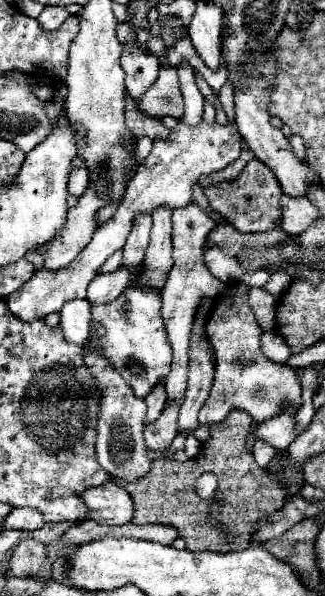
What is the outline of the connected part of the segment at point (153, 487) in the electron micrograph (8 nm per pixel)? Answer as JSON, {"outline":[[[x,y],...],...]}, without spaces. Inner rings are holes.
{"outline":[[[231,413],[225,423],[209,425],[209,439],[203,441],[197,457],[177,463],[177,461],[153,461],[149,473],[137,481],[125,481],[113,477],[123,489],[129,491],[135,513],[135,523],[163,523],[171,525],[185,539],[189,551],[241,551],[251,545],[251,533],[257,529],[261,517],[279,511],[285,505],[287,491],[271,477],[269,471],[257,467],[251,445],[253,429],[257,423],[247,413]],[[203,473],[215,473],[219,487],[211,499],[201,499],[193,485]]]}

